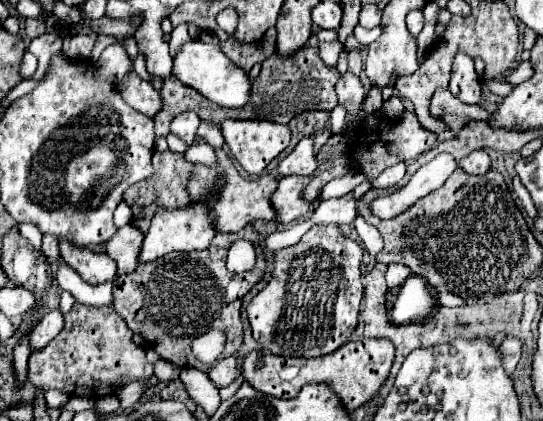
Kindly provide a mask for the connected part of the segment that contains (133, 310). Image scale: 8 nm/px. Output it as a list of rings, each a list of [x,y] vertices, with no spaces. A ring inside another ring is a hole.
[[[252,224],[236,234],[216,234],[206,250],[172,252],[152,264],[140,264],[132,274],[124,274],[114,282],[114,308],[126,320],[134,334],[144,336],[148,346],[162,358],[180,368],[196,368],[204,372],[204,364],[192,356],[190,342],[210,328],[226,332],[228,342],[222,358],[234,356],[242,346],[240,306],[244,294],[256,286],[266,272],[266,256]],[[250,238],[258,248],[258,262],[252,272],[234,274],[226,270],[226,252],[232,242]]]

